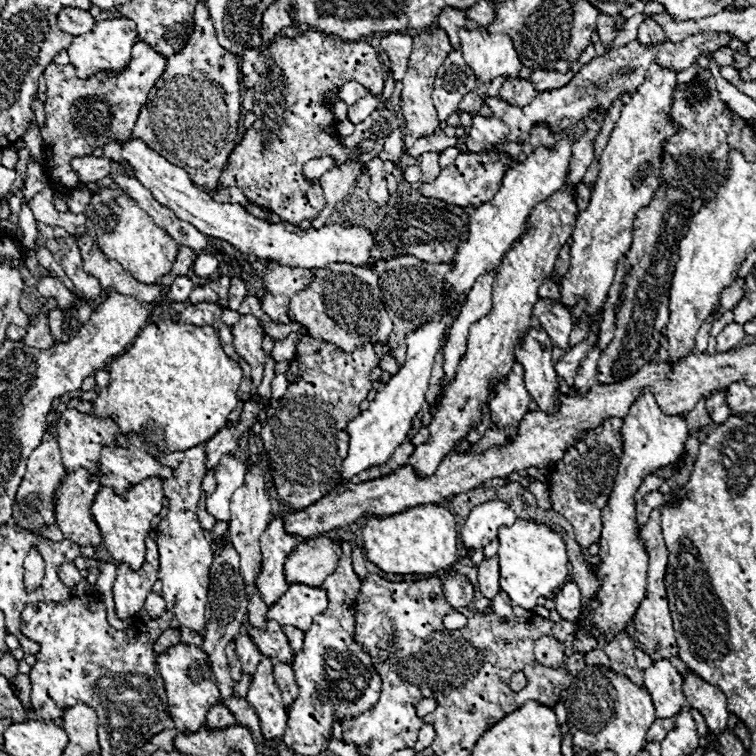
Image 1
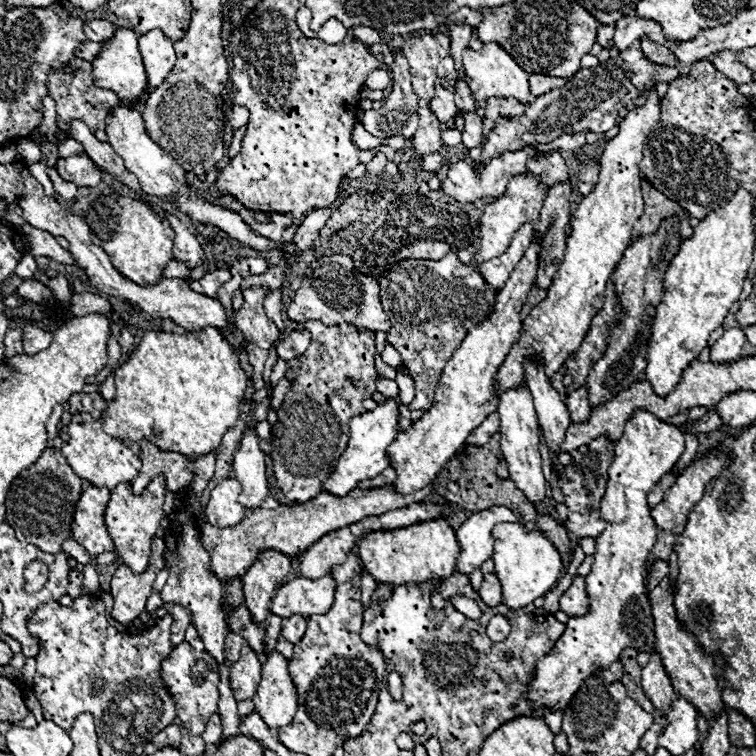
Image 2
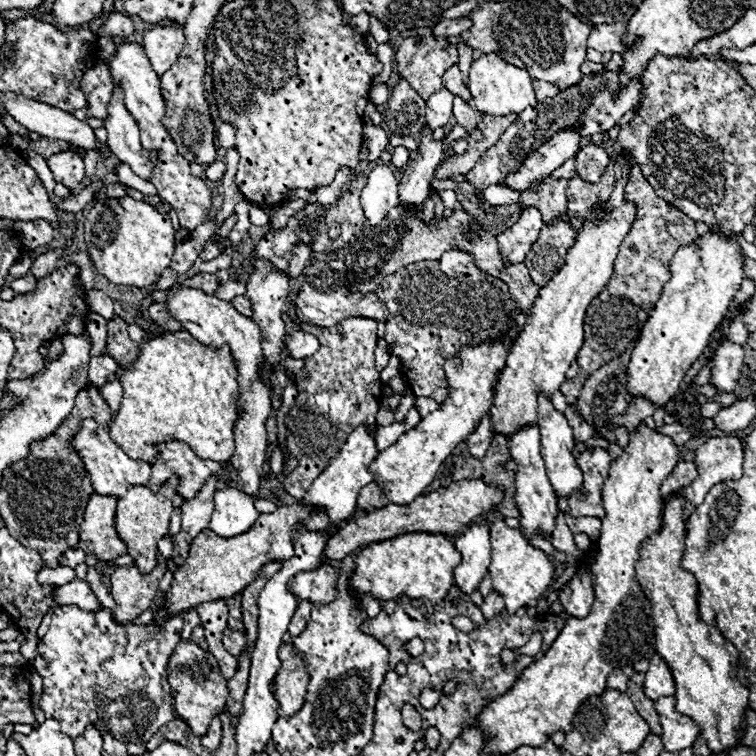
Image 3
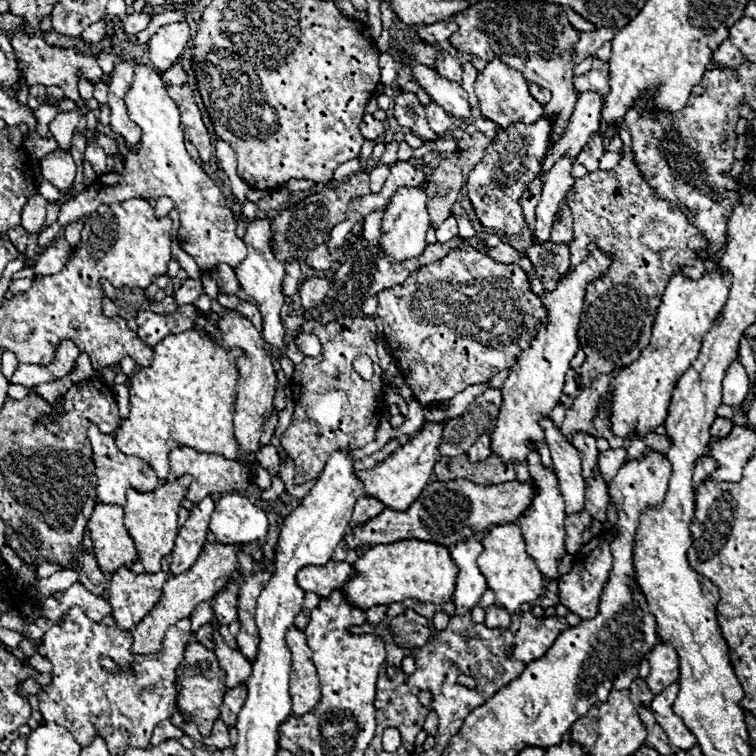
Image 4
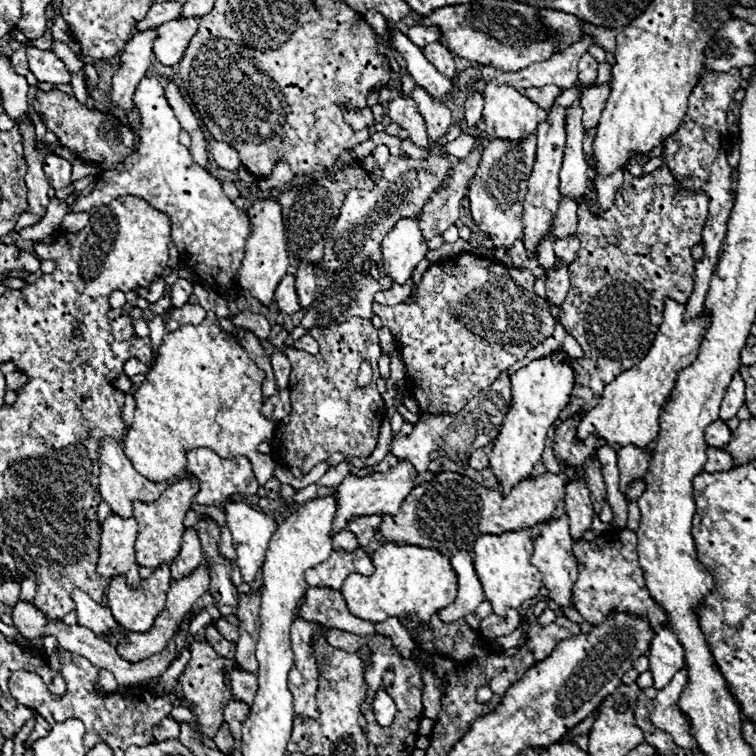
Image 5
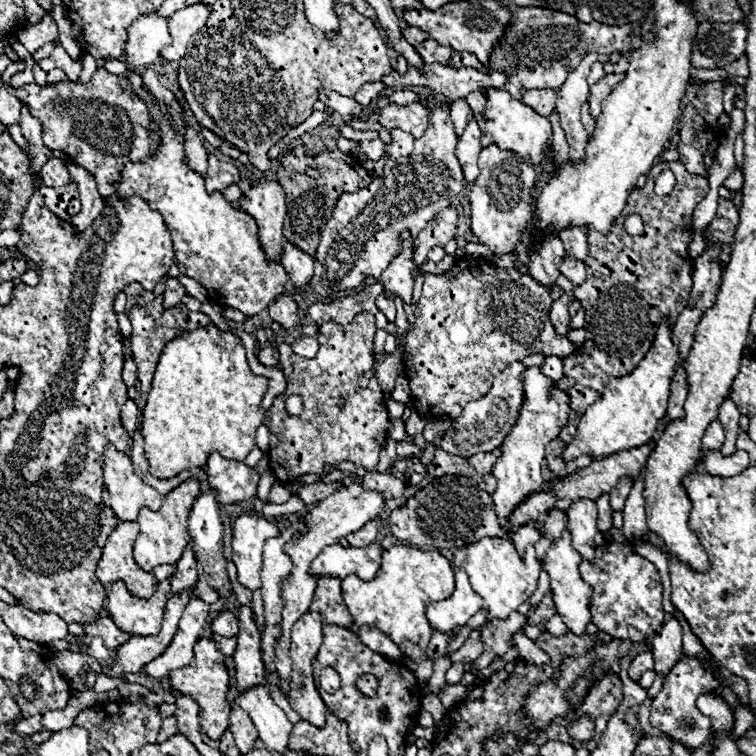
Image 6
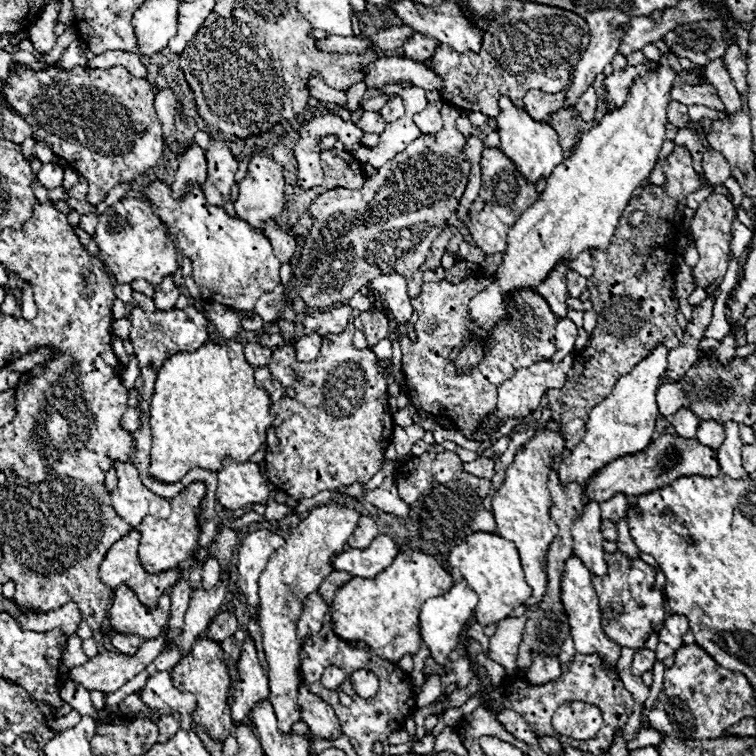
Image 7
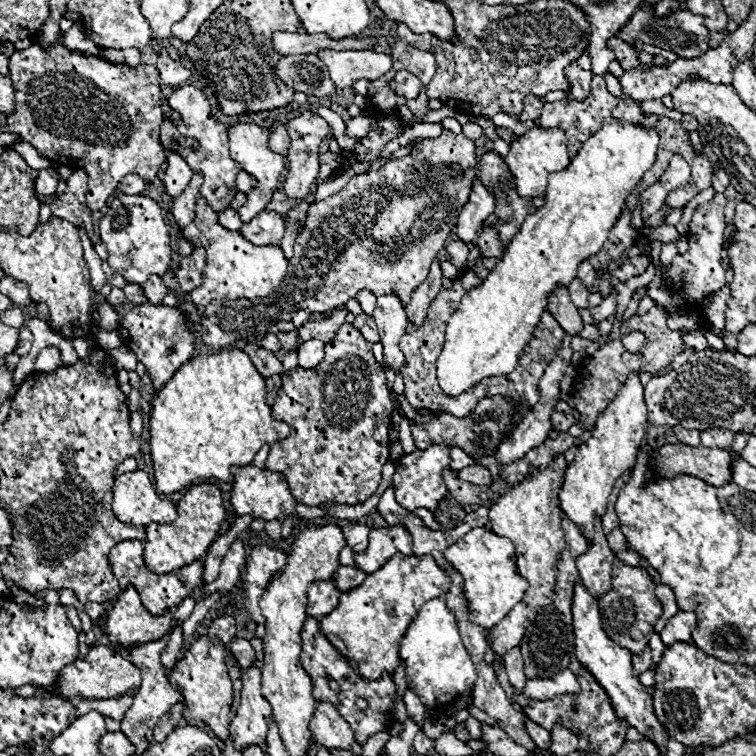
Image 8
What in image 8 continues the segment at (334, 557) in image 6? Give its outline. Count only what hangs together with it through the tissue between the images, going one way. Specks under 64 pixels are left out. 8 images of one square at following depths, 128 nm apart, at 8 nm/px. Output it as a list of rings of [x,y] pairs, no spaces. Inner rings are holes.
[[[402,524],[388,528],[372,528],[368,548],[360,554],[354,554],[356,568],[362,568],[366,574],[376,572],[390,560],[394,554],[412,556],[412,538]]]

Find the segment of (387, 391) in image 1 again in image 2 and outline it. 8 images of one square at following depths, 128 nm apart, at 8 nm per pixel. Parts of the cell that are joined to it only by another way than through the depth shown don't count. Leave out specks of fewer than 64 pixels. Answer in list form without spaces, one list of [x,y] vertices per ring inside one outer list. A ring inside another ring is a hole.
[[[386,400],[386,404],[378,404],[376,410],[364,412],[350,420],[348,448],[342,452],[334,468],[334,474],[330,474],[330,478],[326,478],[326,482],[322,484],[322,492],[344,498],[358,486],[358,482],[376,478],[378,474],[382,474],[384,468],[390,466],[386,458],[386,448],[390,446],[390,442],[396,438],[398,432],[398,404],[400,400]]]

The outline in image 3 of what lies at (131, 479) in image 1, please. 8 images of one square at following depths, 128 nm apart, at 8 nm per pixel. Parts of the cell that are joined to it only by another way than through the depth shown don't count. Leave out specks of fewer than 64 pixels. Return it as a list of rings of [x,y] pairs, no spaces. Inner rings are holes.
[[[166,442],[162,444],[162,448],[158,446],[158,450],[162,450],[162,462],[158,460],[156,464],[152,464],[152,478],[150,478],[150,486],[148,488],[160,488],[170,476],[178,476],[180,484],[178,484],[178,494],[188,498],[194,498],[198,494],[198,490],[206,484],[208,476],[216,476],[224,482],[232,480],[232,472],[226,470],[226,466],[222,462],[212,462],[212,460],[202,460],[198,458],[190,446],[186,446],[184,442]]]

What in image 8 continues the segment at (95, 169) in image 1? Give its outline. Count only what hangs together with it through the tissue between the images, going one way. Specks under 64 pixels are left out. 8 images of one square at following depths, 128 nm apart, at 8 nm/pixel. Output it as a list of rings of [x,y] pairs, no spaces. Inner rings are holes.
[[[44,168],[40,170],[38,178],[36,178],[36,194],[42,194],[42,196],[52,196],[56,192],[56,186],[58,186],[58,180],[60,180],[60,174],[54,170],[54,168]]]

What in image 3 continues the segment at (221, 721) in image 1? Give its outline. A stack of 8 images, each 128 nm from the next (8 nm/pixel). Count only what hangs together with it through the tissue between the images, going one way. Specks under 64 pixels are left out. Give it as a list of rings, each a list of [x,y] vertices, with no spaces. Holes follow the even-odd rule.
[[[216,716],[212,722],[210,722],[210,730],[206,732],[206,736],[202,738],[202,746],[206,746],[208,750],[216,750],[220,746],[220,738],[222,736],[222,724],[220,724],[220,718]]]

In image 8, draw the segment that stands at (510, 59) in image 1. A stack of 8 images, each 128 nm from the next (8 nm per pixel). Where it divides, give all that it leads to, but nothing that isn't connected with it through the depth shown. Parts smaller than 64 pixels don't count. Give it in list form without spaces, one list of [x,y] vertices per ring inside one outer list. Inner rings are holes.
[[[534,126],[528,130],[524,136],[520,136],[516,142],[510,144],[510,152],[504,158],[508,164],[510,172],[514,174],[516,190],[524,198],[544,198],[546,196],[546,184],[548,184],[548,174],[564,170],[566,164],[570,164],[570,154],[568,154],[568,140],[562,130],[544,130]]]

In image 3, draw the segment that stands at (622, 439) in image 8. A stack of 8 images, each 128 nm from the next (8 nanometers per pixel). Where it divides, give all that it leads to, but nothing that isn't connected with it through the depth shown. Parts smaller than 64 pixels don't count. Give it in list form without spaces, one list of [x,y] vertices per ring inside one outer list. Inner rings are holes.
[[[712,230],[704,236],[700,236],[694,242],[694,246],[682,246],[676,252],[676,256],[670,264],[672,278],[664,284],[662,296],[660,296],[658,304],[654,306],[654,310],[652,310],[652,314],[650,314],[650,318],[642,330],[642,336],[640,336],[636,348],[632,350],[630,366],[626,368],[626,372],[630,374],[630,382],[626,384],[630,400],[636,396],[642,396],[642,398],[654,402],[654,406],[664,408],[674,398],[686,372],[706,350],[708,338],[710,338],[714,326],[728,312],[728,306],[730,306],[736,290],[740,288],[742,280],[744,280],[744,268],[742,268],[740,252],[742,252],[742,248],[730,236],[726,238],[726,236],[714,234]]]

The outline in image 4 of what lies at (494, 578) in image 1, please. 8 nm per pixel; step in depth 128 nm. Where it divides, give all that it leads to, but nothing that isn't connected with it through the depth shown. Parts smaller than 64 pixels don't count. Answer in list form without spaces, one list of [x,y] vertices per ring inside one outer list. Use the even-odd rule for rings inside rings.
[[[490,606],[490,608],[486,610],[486,620],[484,620],[484,624],[486,624],[488,628],[508,628],[508,626],[512,624],[512,616],[510,616],[506,610],[498,608],[498,606]]]

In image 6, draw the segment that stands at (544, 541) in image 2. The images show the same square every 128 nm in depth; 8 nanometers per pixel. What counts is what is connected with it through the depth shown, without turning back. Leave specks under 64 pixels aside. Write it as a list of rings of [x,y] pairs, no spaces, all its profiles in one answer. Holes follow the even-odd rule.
[[[482,538],[478,542],[458,550],[452,560],[452,566],[466,570],[474,590],[478,594],[482,594],[482,598],[484,598],[482,608],[488,610],[486,620],[492,620],[492,618],[506,620],[536,590],[538,572],[540,572],[534,546],[530,546],[526,550],[526,554],[520,556],[510,538]]]

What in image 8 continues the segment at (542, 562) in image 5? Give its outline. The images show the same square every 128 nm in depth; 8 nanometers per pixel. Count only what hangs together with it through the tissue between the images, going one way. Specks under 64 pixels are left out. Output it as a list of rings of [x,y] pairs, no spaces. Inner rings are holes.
[[[576,580],[574,586],[574,598],[572,598],[572,626],[574,626],[574,648],[576,648],[576,658],[578,662],[590,670],[596,678],[596,682],[606,690],[610,702],[614,702],[614,712],[618,714],[618,718],[626,720],[630,728],[636,728],[642,736],[650,738],[656,746],[660,754],[666,754],[668,750],[668,732],[664,730],[664,726],[658,722],[654,708],[652,708],[652,696],[648,694],[648,688],[644,688],[638,678],[632,672],[632,652],[626,648],[620,648],[616,642],[612,642],[606,632],[602,630],[600,624],[600,612],[598,612],[598,604],[594,602],[592,594],[580,584],[580,580]]]

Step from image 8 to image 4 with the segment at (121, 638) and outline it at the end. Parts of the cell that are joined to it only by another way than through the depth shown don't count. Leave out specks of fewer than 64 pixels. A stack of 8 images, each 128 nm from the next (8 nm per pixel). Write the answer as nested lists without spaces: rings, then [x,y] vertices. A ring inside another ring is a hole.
[[[118,568],[108,584],[108,602],[112,616],[122,630],[134,628],[160,602],[162,586],[168,580],[168,570],[156,574],[134,574],[128,568]]]

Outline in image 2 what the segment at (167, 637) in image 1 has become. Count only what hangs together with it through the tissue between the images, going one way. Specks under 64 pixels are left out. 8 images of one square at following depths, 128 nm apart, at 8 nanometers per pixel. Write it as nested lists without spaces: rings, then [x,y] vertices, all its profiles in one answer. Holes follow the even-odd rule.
[[[162,604],[158,610],[154,610],[154,616],[164,616],[164,614],[172,614],[174,616],[174,624],[172,624],[172,642],[180,644],[184,640],[184,630],[190,626],[190,612],[178,604]]]

